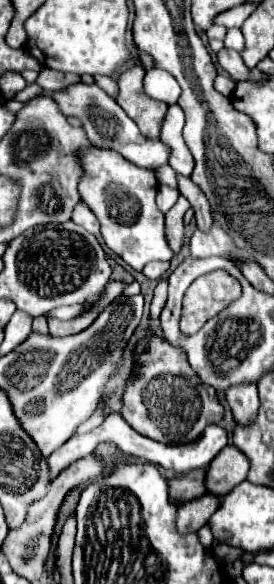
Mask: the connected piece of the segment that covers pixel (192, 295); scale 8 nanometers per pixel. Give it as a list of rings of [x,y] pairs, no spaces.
[[[211,271],[199,277],[187,289],[182,303],[181,331],[195,333],[201,329],[213,315],[219,315],[241,297],[241,285],[227,271]]]

